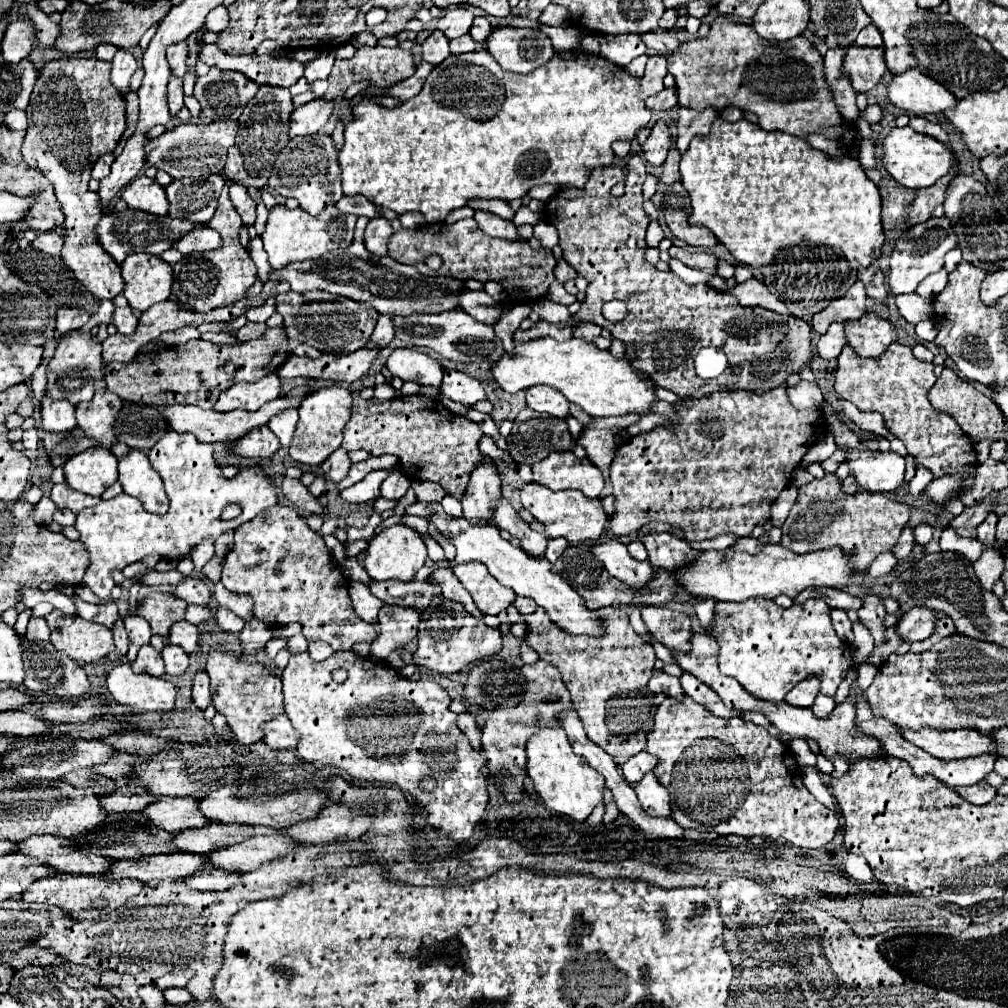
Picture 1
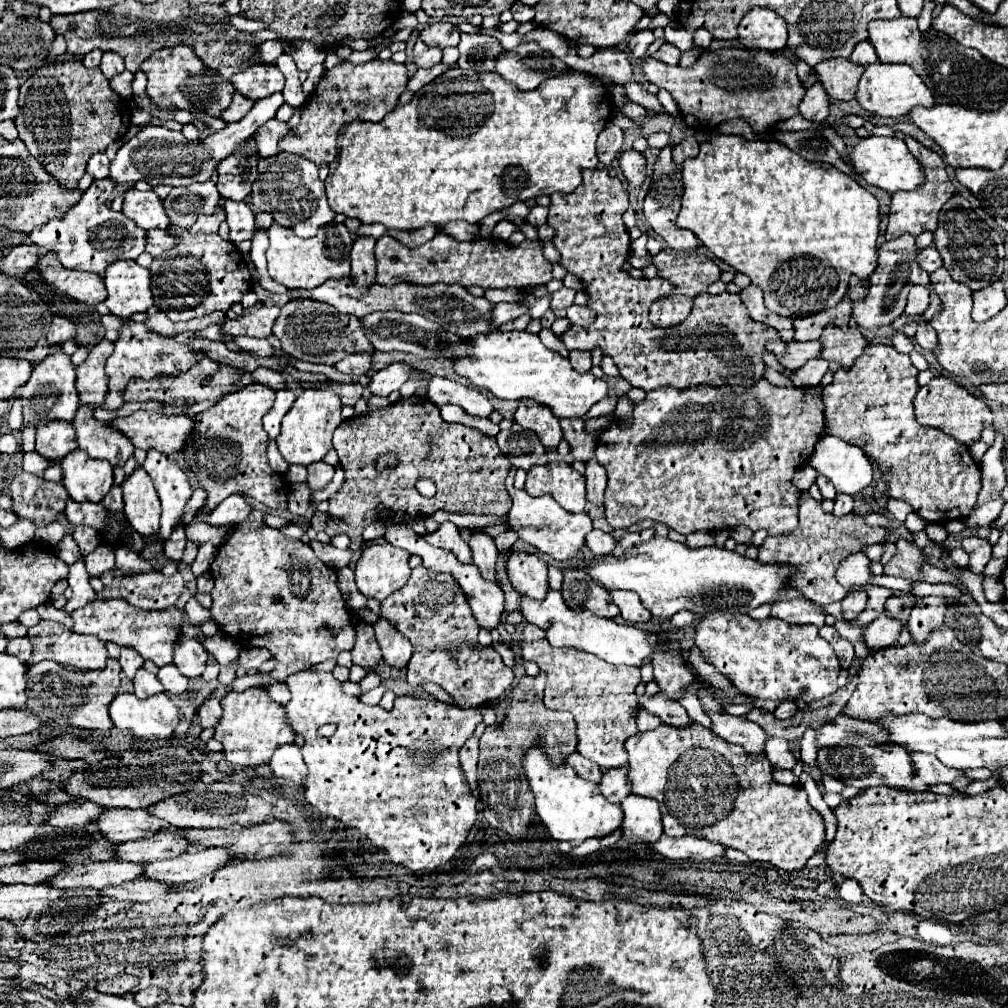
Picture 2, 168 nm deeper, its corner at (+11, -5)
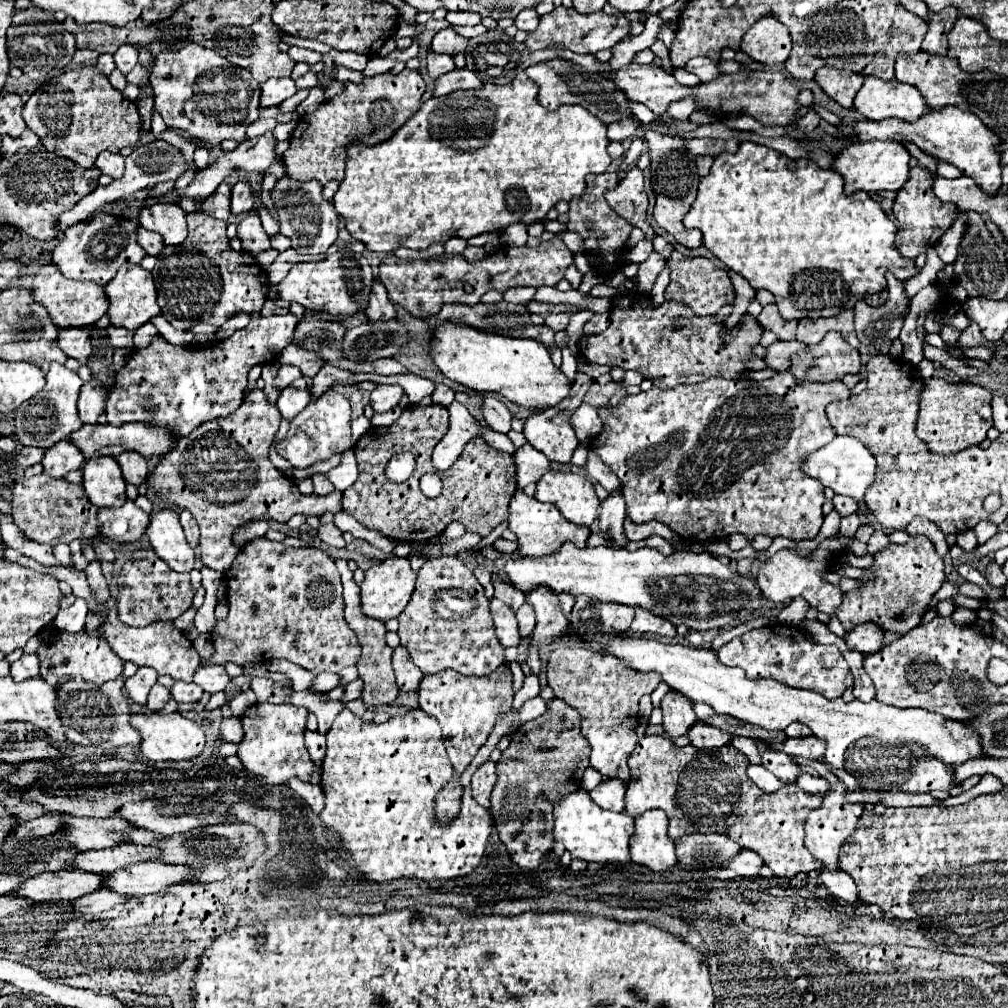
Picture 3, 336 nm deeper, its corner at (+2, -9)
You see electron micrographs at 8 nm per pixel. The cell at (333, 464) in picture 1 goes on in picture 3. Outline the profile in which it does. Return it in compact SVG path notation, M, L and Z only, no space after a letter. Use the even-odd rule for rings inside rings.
M317 473L311 479L313 479L313 485L315 485L315 491L313 491L315 495L329 495L333 491L333 485L331 485L331 481L325 475Z

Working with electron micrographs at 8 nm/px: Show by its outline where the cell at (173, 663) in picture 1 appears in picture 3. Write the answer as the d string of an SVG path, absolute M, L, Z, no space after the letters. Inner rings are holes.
M175 681L175 685L171 687L171 695L177 703L195 703L203 697L203 691L195 683Z

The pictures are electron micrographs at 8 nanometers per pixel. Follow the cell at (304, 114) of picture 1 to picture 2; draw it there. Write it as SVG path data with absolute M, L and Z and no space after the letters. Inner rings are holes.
M270 119L256 131L256 145L258 153L262 157L272 157L278 153L278 141L290 131L288 123L282 123L278 119Z

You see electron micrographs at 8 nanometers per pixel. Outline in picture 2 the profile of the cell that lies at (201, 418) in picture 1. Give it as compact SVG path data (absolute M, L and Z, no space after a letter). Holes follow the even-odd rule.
M136 411L130 417L114 419L112 425L122 431L138 449L156 449L160 453L180 453L188 433L192 433L192 417L188 415L162 415Z

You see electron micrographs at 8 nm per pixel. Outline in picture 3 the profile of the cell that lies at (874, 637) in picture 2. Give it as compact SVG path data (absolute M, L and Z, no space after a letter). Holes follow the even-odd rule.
M865 623L865 625L857 625L855 629L847 631L843 639L849 649L859 651L863 655L871 655L883 647L883 635L885 631L881 631L877 625Z

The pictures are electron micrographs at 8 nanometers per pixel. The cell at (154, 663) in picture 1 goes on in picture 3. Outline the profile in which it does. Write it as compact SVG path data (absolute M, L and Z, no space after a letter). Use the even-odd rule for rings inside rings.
M155 683L153 685L153 689L151 689L151 693L149 693L149 703L147 703L147 707L149 709L153 709L153 711L161 711L163 707L165 707L165 703L169 701L169 689L165 689L163 685L159 685L159 683Z

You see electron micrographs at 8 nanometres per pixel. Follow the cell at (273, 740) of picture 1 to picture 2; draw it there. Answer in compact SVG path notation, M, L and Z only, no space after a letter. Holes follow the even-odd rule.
M298 743L280 745L280 749L276 749L276 753L272 753L270 767L276 777L288 779L296 785L302 785L302 781L306 777L306 765L302 761L302 751L300 751Z

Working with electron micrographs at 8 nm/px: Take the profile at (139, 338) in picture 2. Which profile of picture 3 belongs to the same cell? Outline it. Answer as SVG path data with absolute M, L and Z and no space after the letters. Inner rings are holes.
M293 313L257 317L257 319L251 319L247 329L235 331L233 337L225 341L219 341L215 345L195 345L195 347L171 345L161 335L157 335L153 343L147 345L145 349L135 349L129 355L127 365L123 365L117 371L115 387L109 391L109 399L105 407L107 421L113 425L125 425L125 423L139 421L145 425L169 429L171 433L177 433L177 437L187 437L201 423L217 419L217 417L225 417L243 403L245 389L247 389L247 375L251 367L273 363L277 355L291 343L295 325L297 325L297 319Z

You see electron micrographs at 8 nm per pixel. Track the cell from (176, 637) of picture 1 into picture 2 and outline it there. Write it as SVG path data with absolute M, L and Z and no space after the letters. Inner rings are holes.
M184 635L180 637L180 641L176 641L174 665L180 669L182 675L186 677L202 675L206 667L206 659L208 659L208 653L204 651L200 641L184 637Z

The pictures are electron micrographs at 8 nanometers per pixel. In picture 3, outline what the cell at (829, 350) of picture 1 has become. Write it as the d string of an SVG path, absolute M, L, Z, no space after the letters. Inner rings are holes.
M775 341L773 345L769 345L767 347L767 353L765 353L765 357L763 357L763 361L765 361L765 365L767 365L767 369L775 369L775 371L787 371L789 369L789 357L795 353L795 351L799 351L799 349L803 349L805 345L803 343L799 343L799 341Z

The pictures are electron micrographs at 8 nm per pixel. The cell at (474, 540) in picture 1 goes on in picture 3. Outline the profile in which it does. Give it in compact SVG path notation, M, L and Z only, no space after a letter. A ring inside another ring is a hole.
M613 633L611 641L605 645L599 645L595 641L581 641L577 635L567 635L573 639L579 647L591 649L591 651L609 651L619 659L625 659L633 669L647 673L655 671L663 677L663 681L687 695L693 701L711 705L717 713L725 713L731 717L737 717L745 723L763 727L763 729L777 729L783 731L789 723L799 721L807 725L815 737L827 741L823 763L827 765L827 771L843 769L845 749L861 739L861 737L873 737L883 743L897 743L897 741L917 741L919 745L929 747L931 755L951 763L961 765L967 759L983 757L979 747L979 737L963 723L945 719L943 715L925 711L925 709L899 709L891 705L881 705L879 701L863 703L859 699L853 699L851 703L845 703L843 699L829 701L821 697L819 693L805 691L805 689L793 689L787 687L775 679L747 679L745 671L741 667L725 667L721 665L719 657L711 649L703 647L685 647L685 645L663 645L655 639L641 639L641 637L627 637Z

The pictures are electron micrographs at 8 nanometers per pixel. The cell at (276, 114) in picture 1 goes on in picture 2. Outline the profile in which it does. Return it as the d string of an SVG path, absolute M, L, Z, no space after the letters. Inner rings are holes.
M254 137L246 139L244 143L246 143L248 153L234 151L232 155L228 155L218 165L218 181L216 181L216 187L218 187L218 191L220 191L220 195L224 199L246 201L250 197L252 183L258 177L256 165L260 161L260 155L256 153Z

